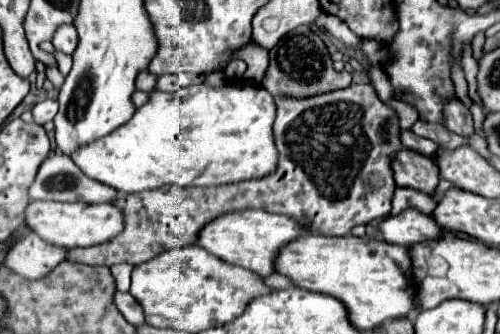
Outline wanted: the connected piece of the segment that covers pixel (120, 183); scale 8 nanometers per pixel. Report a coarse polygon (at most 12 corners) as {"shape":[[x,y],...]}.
{"shape":[[261,85],[153,91],[71,155],[119,193],[277,167]]}

